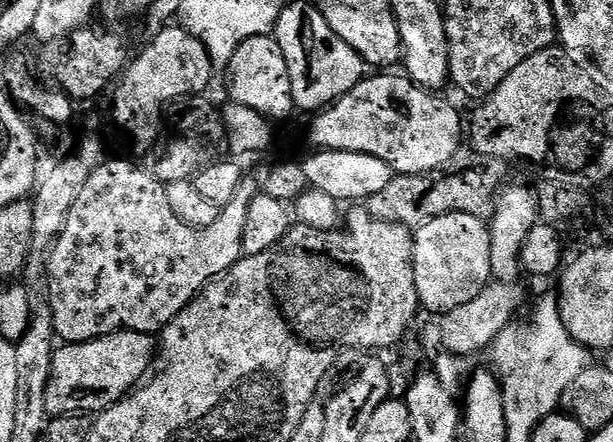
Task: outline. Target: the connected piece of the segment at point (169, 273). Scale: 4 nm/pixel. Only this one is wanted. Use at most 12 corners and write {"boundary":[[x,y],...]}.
{"boundary":[[108,159],[45,256],[56,337],[162,333],[243,256],[251,178],[194,228]]}

